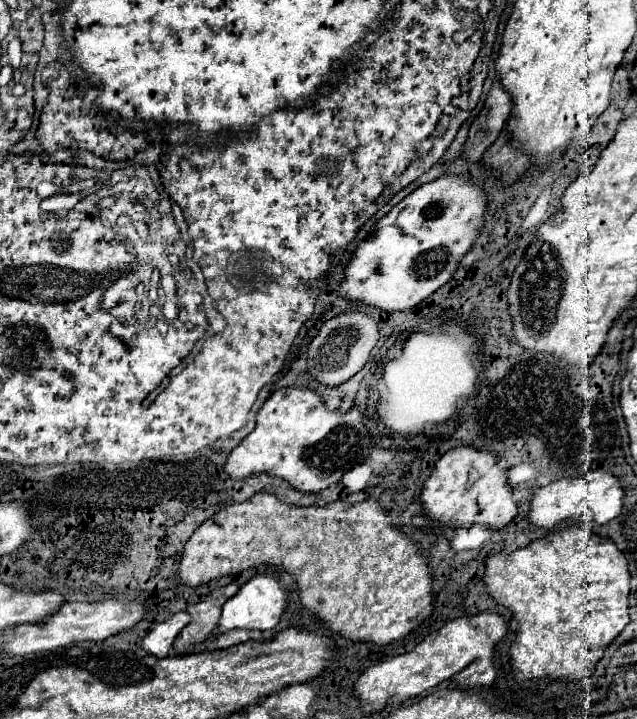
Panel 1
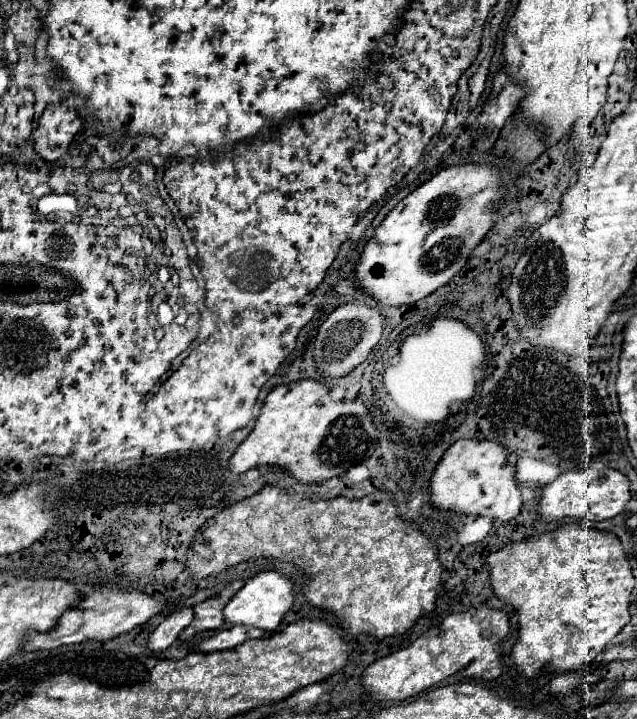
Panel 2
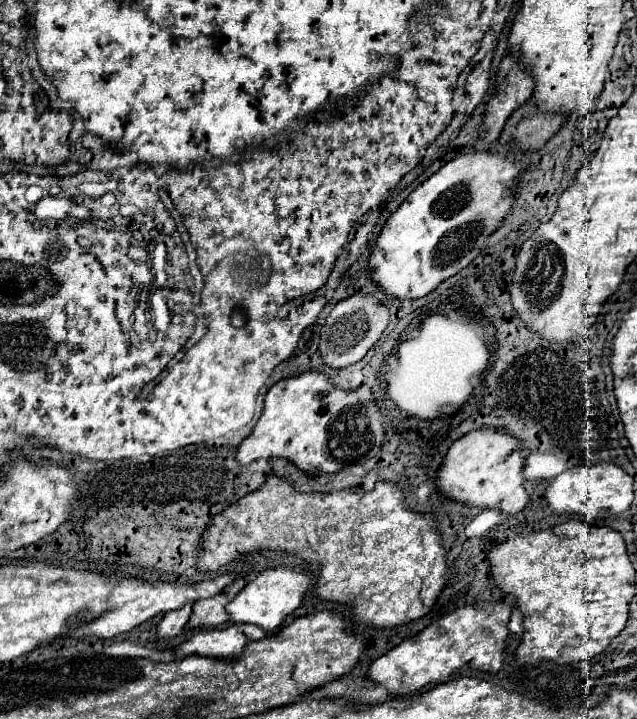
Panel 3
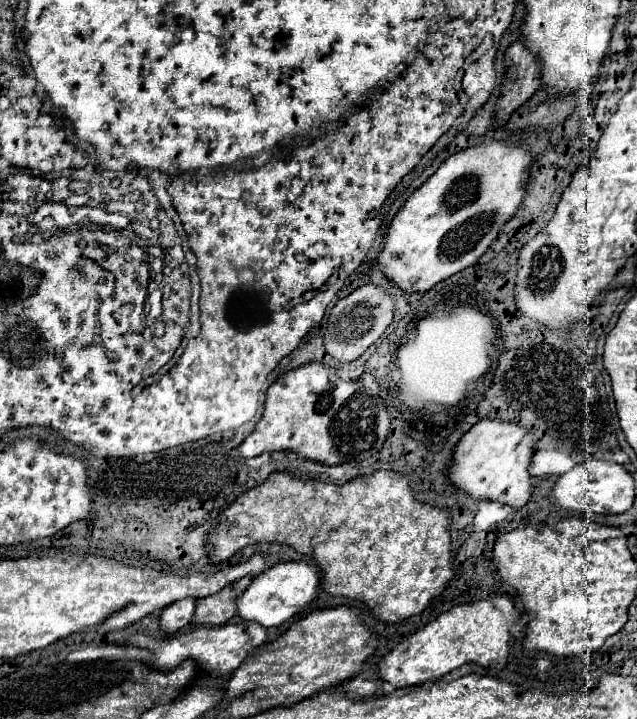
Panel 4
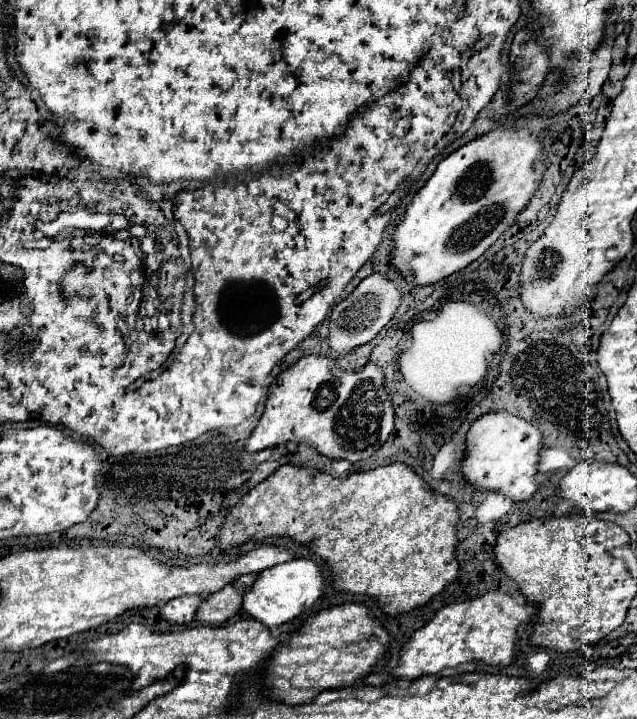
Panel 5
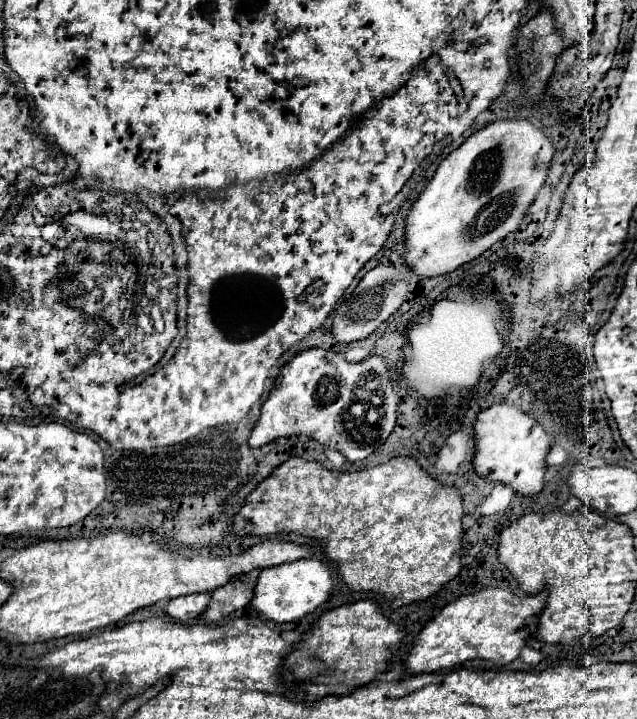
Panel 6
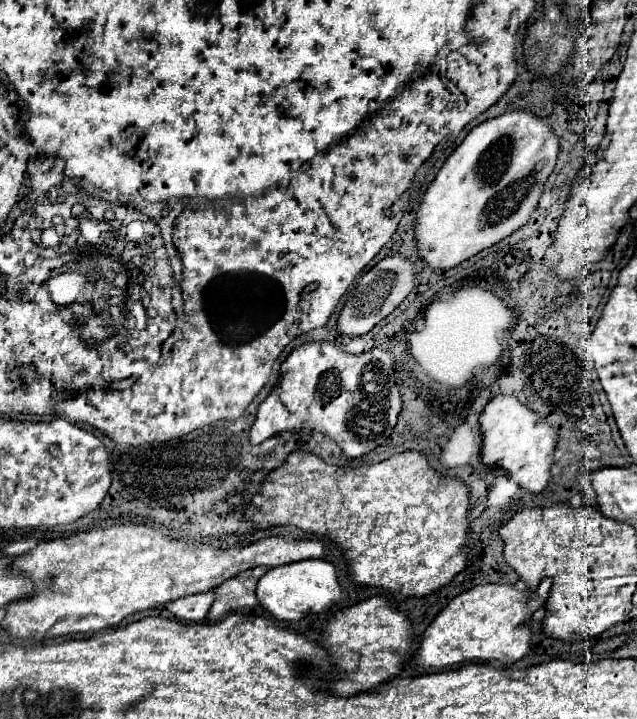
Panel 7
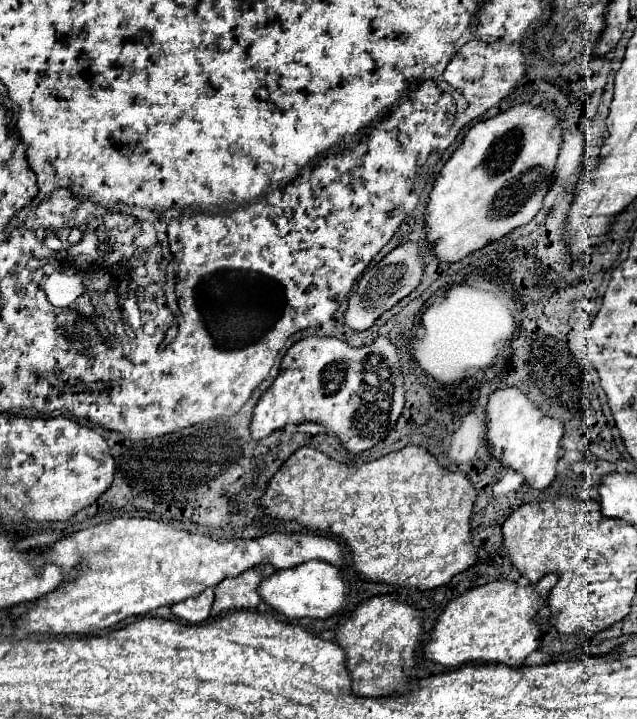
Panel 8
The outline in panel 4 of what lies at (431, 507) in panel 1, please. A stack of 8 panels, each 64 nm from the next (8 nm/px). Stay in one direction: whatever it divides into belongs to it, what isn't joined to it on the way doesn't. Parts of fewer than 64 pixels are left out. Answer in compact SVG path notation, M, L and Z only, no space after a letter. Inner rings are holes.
M480 420L454 446L452 466L446 476L456 488L476 500L498 500L506 506L522 508L532 494L528 466L534 442L534 436L514 422Z

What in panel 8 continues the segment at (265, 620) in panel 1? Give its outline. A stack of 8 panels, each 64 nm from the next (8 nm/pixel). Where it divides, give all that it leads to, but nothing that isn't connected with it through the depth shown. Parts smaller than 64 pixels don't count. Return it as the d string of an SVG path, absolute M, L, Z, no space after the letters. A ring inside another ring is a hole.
M308 560L292 568L276 570L272 576L260 582L258 594L274 612L298 620L298 618L328 618L336 614L346 602L346 586L336 566L324 560Z

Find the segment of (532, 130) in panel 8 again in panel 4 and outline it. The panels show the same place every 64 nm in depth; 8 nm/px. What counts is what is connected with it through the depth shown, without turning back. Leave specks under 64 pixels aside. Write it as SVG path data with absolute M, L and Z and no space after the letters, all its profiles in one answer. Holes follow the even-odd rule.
M488 140L444 160L442 166L402 204L398 214L392 218L384 236L384 246L378 252L380 272L396 288L414 294L426 292L452 274L472 266L520 206L526 194L526 184L530 180L530 162L532 158L526 148L498 140Z

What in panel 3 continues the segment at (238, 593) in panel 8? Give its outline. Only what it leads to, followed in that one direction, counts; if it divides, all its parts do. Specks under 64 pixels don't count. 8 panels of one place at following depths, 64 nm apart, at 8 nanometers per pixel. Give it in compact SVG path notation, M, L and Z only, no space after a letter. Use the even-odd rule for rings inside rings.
M236 578L234 582L230 582L220 594L206 598L206 600L198 600L194 602L194 612L192 618L186 624L186 630L194 630L194 628L216 628L228 622L228 612L226 612L226 604L230 600L234 600L234 596L246 586L244 578Z

